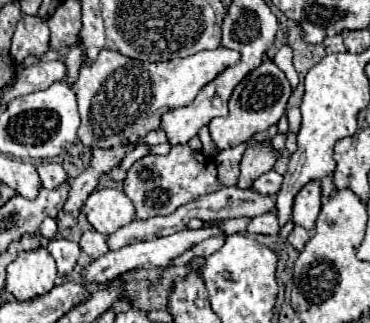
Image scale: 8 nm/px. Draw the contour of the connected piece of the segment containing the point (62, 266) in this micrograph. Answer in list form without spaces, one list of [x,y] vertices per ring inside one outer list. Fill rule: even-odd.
[[[53,239],[47,247],[47,251],[51,253],[51,257],[57,263],[57,271],[59,275],[69,275],[77,263],[77,257],[81,255],[79,245],[69,241],[69,239]]]

